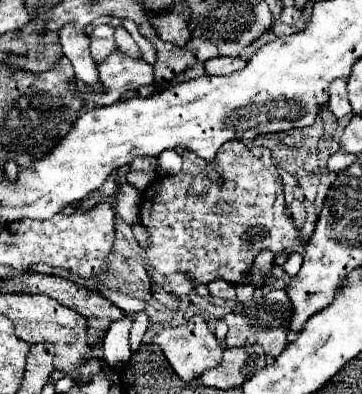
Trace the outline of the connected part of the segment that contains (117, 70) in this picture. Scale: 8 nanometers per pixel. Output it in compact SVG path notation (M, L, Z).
M114 50L102 64L98 64L98 70L102 74L102 84L106 84L106 96L86 96L82 88L78 88L76 80L76 90L84 102L92 100L98 106L110 106L120 100L120 96L128 90L136 90L140 86L148 86L154 82L154 72L152 64L144 62L142 58L130 58L122 50Z

